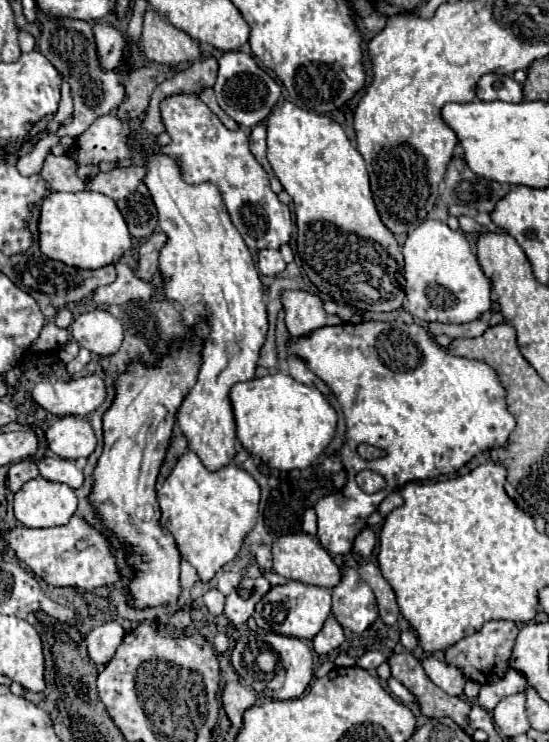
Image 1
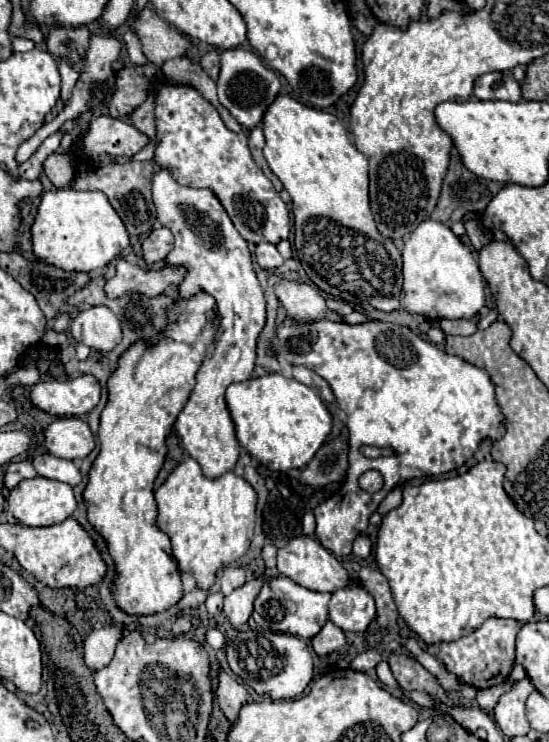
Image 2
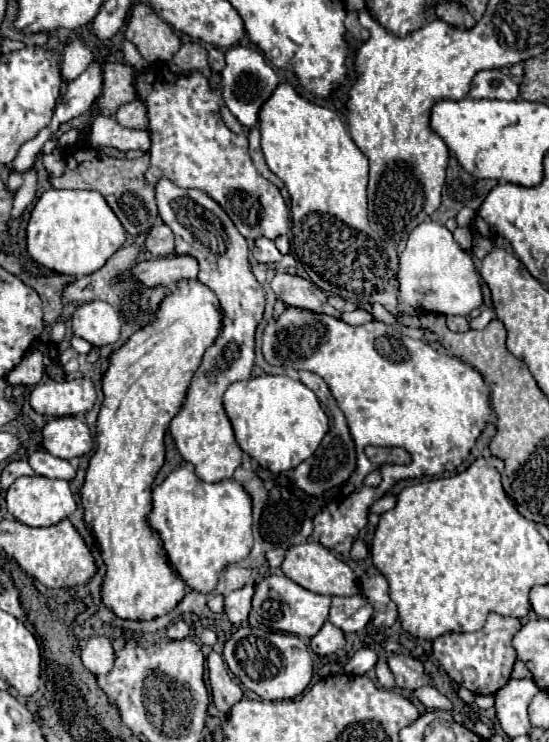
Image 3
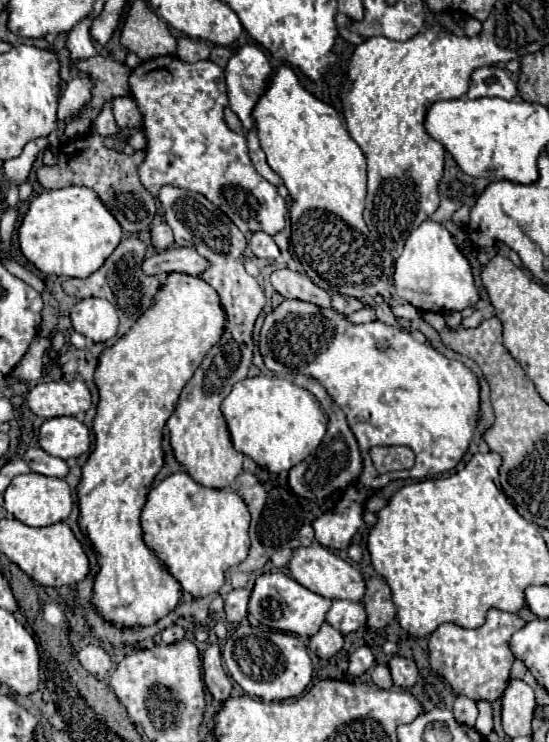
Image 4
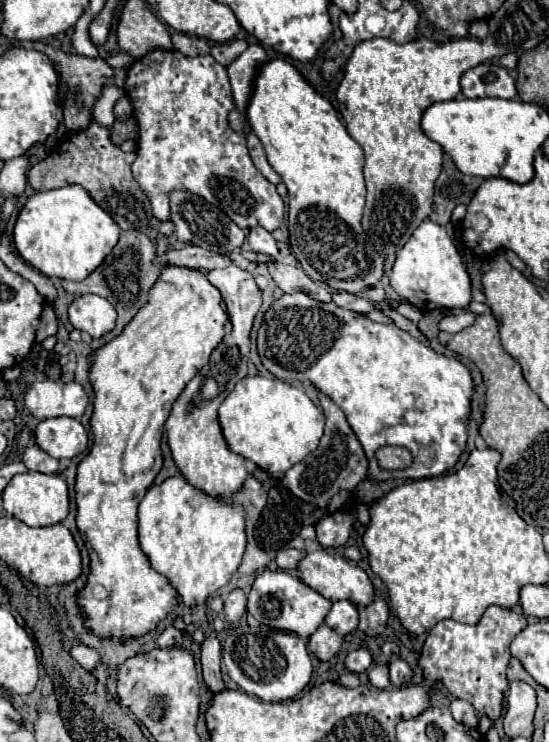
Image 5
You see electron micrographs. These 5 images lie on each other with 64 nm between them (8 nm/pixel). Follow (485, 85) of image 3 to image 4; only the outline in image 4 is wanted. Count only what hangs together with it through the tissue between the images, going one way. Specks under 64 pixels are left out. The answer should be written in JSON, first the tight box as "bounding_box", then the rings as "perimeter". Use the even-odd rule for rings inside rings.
{"bounding_box":[466,66,518,100],"perimeter":[[[486,66],[486,68],[478,68],[472,74],[466,96],[468,98],[490,96],[490,98],[514,100],[518,96],[518,90],[504,66]]]}

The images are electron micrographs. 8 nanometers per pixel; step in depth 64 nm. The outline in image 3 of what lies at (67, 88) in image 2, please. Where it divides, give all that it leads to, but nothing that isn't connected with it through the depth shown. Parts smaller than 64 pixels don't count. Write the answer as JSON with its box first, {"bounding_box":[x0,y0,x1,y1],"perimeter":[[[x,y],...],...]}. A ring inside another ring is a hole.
{"bounding_box":[62,38,94,84],"perimeter":[[[80,38],[72,40],[64,48],[64,56],[62,56],[62,76],[64,76],[66,84],[70,84],[72,80],[76,80],[80,76],[80,72],[84,72],[84,68],[92,62],[92,56],[94,56],[92,50],[88,50]]]}

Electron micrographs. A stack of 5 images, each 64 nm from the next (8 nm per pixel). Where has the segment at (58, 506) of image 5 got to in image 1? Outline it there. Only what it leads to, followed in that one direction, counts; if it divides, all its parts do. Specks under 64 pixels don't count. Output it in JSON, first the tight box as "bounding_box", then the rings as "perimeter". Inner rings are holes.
{"bounding_box":[14,478,78,528],"perimeter":[[[34,478],[14,494],[14,516],[28,528],[64,526],[76,512],[78,500],[70,486]]]}

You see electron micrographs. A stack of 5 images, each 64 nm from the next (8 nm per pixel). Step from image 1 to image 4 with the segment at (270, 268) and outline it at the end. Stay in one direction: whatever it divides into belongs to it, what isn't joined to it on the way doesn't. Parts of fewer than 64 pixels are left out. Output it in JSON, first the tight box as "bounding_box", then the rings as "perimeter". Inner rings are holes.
{"bounding_box":[250,232,280,260],"perimeter":[[[264,232],[252,234],[250,250],[252,250],[252,254],[256,258],[268,258],[268,260],[278,260],[280,258],[280,250],[278,250],[274,238],[268,236],[268,234],[264,234]]]}

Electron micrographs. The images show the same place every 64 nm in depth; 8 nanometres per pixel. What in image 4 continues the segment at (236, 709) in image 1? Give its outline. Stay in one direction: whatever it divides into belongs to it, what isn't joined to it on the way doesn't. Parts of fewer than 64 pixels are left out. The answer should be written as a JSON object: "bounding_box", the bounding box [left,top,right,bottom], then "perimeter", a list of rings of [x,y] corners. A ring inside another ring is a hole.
{"bounding_box":[204,644,232,704],"perimeter":[[[210,644],[208,650],[204,652],[204,680],[214,696],[216,704],[224,704],[232,696],[232,680],[228,678],[226,670],[222,668],[222,656],[220,648],[216,644]]]}

